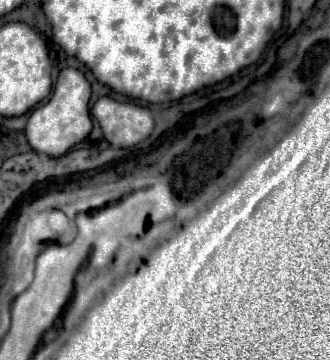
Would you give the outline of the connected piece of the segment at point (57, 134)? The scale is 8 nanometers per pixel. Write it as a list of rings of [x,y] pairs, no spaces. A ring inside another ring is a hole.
[[[65,68],[59,72],[53,96],[39,108],[35,108],[27,120],[25,136],[29,146],[35,152],[43,152],[47,156],[63,156],[75,144],[85,140],[91,132],[91,116],[89,116],[89,98],[91,86],[85,80],[85,74],[77,68]]]

